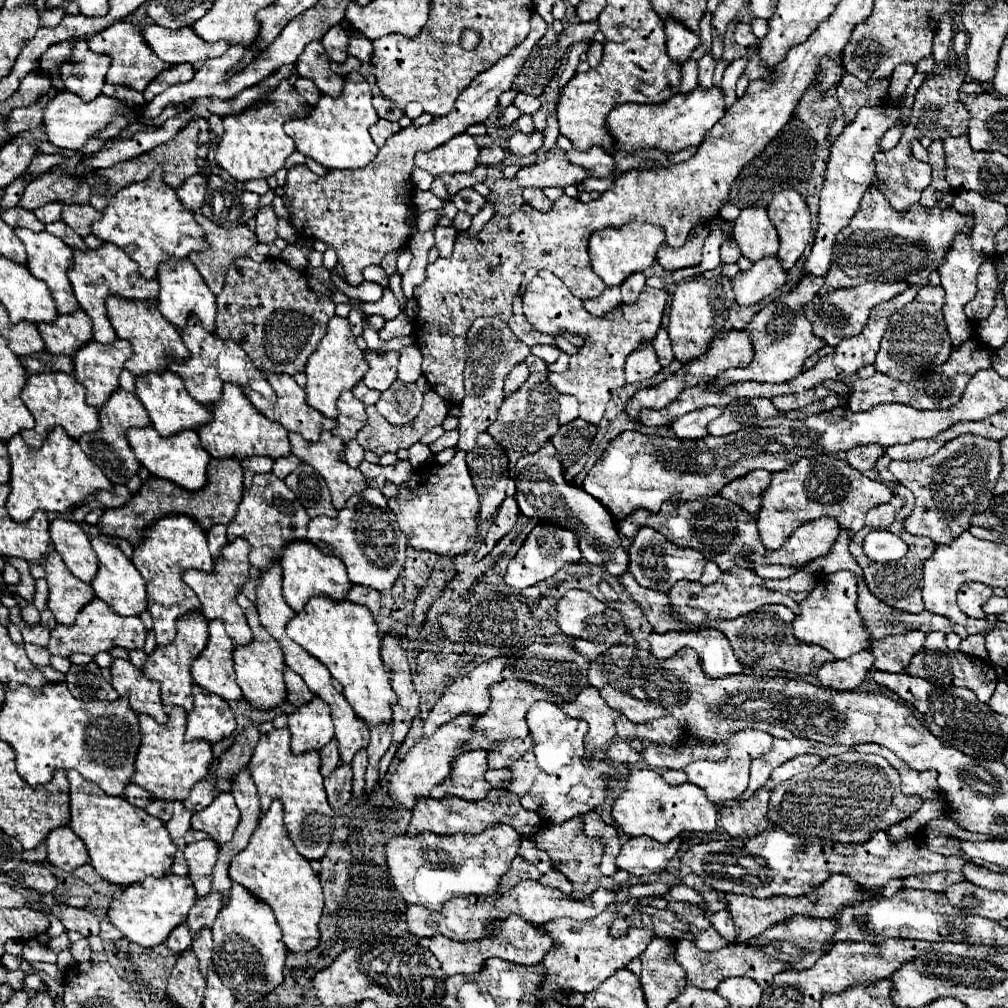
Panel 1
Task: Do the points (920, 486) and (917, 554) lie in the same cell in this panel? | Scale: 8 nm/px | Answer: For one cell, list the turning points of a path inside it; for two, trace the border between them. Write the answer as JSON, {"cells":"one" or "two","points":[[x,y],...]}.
{"cells":"two","points":[[898,481],[913,492],[915,497],[915,508],[902,521],[902,529],[905,529],[912,535],[931,538],[936,545]]}

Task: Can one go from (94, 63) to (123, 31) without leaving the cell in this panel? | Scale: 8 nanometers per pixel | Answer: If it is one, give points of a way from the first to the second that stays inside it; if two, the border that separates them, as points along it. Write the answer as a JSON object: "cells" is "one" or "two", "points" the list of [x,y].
{"cells":"two","points":[[86,37],[87,42],[89,43],[89,48],[93,50],[94,53],[101,53],[110,56],[111,63],[109,71],[106,75],[106,81]]}

